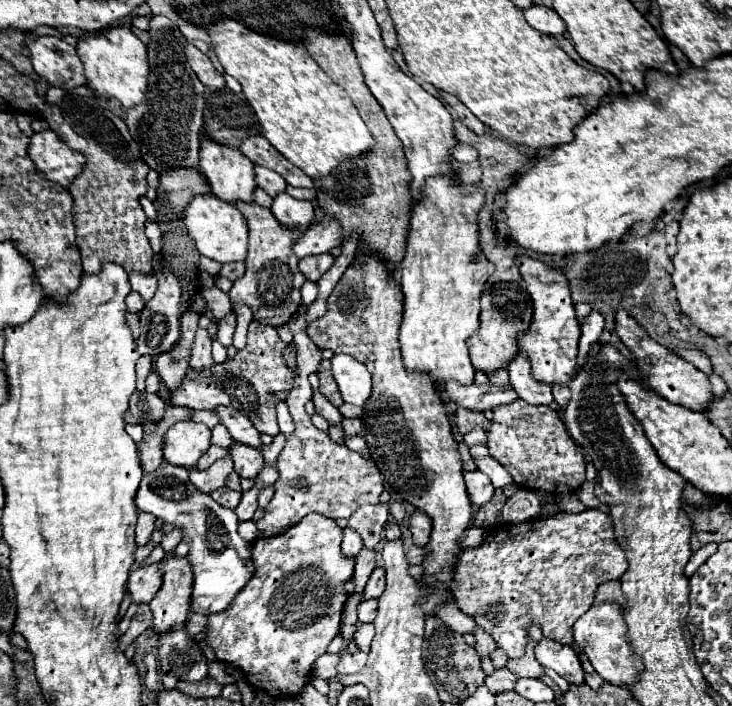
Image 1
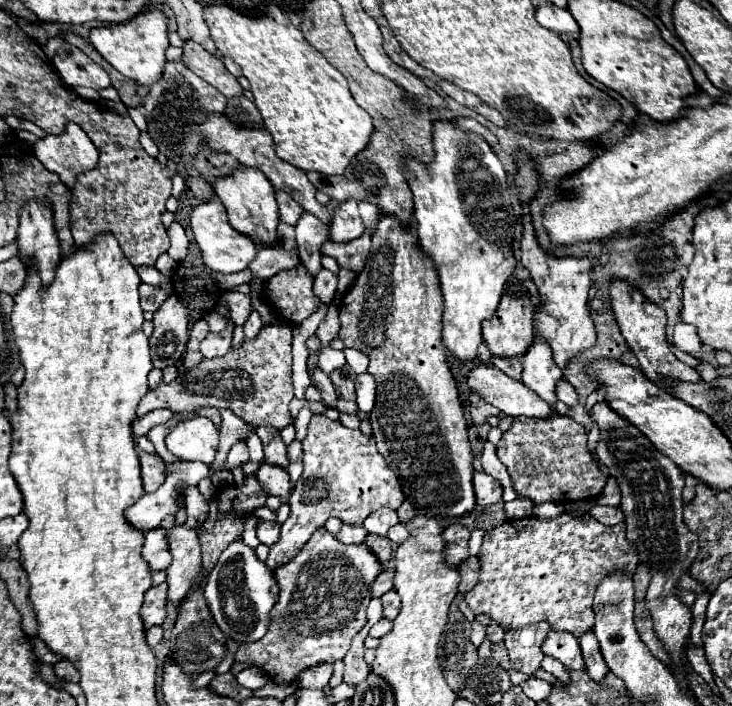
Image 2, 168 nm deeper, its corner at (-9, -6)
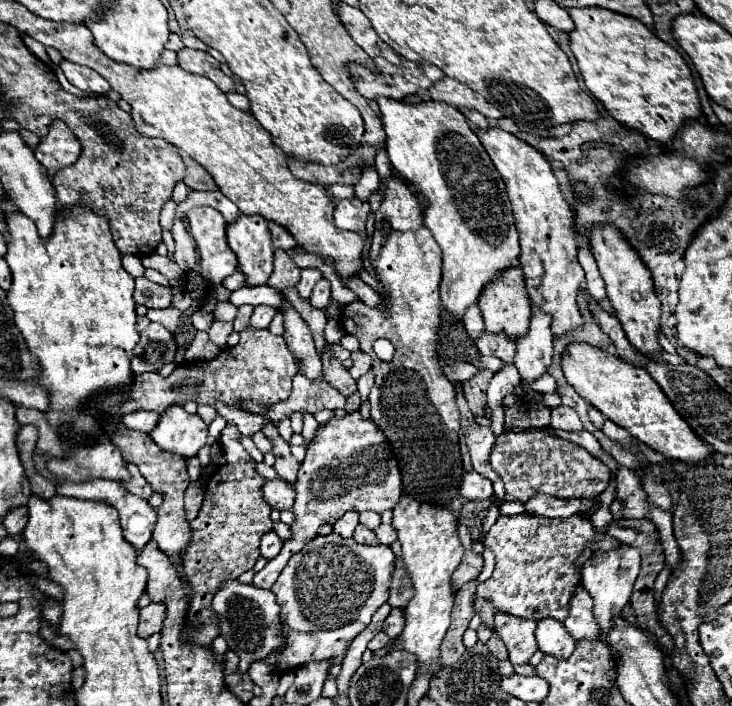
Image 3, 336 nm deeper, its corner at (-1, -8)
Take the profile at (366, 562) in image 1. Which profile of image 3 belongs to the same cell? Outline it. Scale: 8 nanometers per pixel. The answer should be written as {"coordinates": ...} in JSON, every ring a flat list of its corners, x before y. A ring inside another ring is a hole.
{"coordinates":[[359,525,359,527,355,529,353,539,355,539,357,543,363,543,363,545,377,545,377,543,379,543,377,537,373,535,373,531,371,531,369,527,365,527,365,525]]}

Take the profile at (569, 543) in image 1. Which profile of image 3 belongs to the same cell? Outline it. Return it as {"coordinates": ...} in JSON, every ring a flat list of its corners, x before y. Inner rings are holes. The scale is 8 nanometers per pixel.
{"coordinates":[[519,513,511,517,501,515,485,539,485,545,495,553,495,559,497,559,495,571,485,583,477,587,475,597,485,597,493,601,495,611,509,611,511,615,517,615,523,619,541,621,545,617,553,617,553,619,565,621,565,615,569,613,569,601,573,597,573,589,579,585,579,575,581,575,581,567,577,567,575,561,579,553,585,549,585,543,593,539,597,539,595,553,611,551,619,543,611,535,595,533,589,519,545,519,529,513]]}

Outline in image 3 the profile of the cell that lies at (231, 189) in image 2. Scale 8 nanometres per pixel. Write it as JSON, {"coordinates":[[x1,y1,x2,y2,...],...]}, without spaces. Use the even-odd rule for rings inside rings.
{"coordinates":[[239,215,237,223,227,227,227,237,237,255,237,267,245,275,245,285,265,285,273,273,273,243,269,243,267,221,259,215]]}

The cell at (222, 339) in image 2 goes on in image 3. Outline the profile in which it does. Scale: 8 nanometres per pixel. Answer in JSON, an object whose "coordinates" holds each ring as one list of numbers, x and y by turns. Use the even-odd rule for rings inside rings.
{"coordinates":[[215,321,209,329,209,337,213,343,217,343,221,349,227,345,227,337,233,331,233,323,225,323,225,321]]}

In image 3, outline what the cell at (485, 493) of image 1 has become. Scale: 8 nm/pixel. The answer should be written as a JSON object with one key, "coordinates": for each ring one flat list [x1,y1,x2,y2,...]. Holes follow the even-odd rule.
{"coordinates":[[477,471,465,473,461,481,461,495,469,501,481,501,481,499,491,499,493,497,493,487,491,481]]}

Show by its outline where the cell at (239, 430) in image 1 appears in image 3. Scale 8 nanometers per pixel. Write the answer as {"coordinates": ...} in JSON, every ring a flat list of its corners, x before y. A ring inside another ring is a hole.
{"coordinates":[[267,423,267,425,263,427,263,433,275,443,275,447,273,447,273,453,277,455,277,461,275,461,275,465,273,465,275,471,279,473,281,479,285,479,285,481,289,481,289,483,295,483,301,463,291,455,289,445,283,441,283,437,279,435,279,431,277,431,277,427,275,427,273,423]]}

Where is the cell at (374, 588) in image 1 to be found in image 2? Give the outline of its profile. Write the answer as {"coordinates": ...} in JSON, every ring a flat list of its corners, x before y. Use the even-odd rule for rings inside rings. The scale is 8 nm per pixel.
{"coordinates":[[393,589,387,591,385,595,381,595,381,603,383,603,383,617,395,619,397,613,399,613,399,607,401,607,401,601,399,601,397,593]]}

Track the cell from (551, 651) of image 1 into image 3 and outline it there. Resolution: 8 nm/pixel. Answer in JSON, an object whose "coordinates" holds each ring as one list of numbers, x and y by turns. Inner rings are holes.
{"coordinates":[[541,619,537,623,535,637,539,649,557,659,569,659,575,649,575,641,571,639,569,631,565,631,563,623,557,619]]}

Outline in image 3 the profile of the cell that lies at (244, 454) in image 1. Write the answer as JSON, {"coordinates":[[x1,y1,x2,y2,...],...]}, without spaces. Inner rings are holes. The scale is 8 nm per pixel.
{"coordinates":[[273,479,263,485,263,497,273,509,285,511,285,509,293,507,295,489,291,483,285,483,283,479]]}

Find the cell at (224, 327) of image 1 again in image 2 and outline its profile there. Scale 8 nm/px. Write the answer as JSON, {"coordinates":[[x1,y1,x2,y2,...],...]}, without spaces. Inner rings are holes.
{"coordinates":[[251,311,251,315,247,317,247,321,245,321,245,325,243,325,245,339,253,339,253,337,259,333,259,329,261,329,261,327,263,327,263,323,261,323,261,317,259,317,259,313]]}

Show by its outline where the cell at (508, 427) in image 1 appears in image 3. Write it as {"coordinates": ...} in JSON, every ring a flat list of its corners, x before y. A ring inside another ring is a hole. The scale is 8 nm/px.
{"coordinates":[[545,429,501,433,493,445,489,463,505,483,505,501,525,503,525,499,539,493,563,499,589,497,601,495,609,485,609,467,603,461,595,459,571,441,547,435]]}

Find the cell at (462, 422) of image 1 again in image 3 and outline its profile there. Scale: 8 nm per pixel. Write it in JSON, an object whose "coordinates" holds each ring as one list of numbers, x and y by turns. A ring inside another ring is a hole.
{"coordinates":[[479,369,479,373,463,383,463,391,469,403,469,409,473,415,485,415,485,407,487,407,487,397,485,397,485,389,489,385,493,377,493,371,489,369]]}

